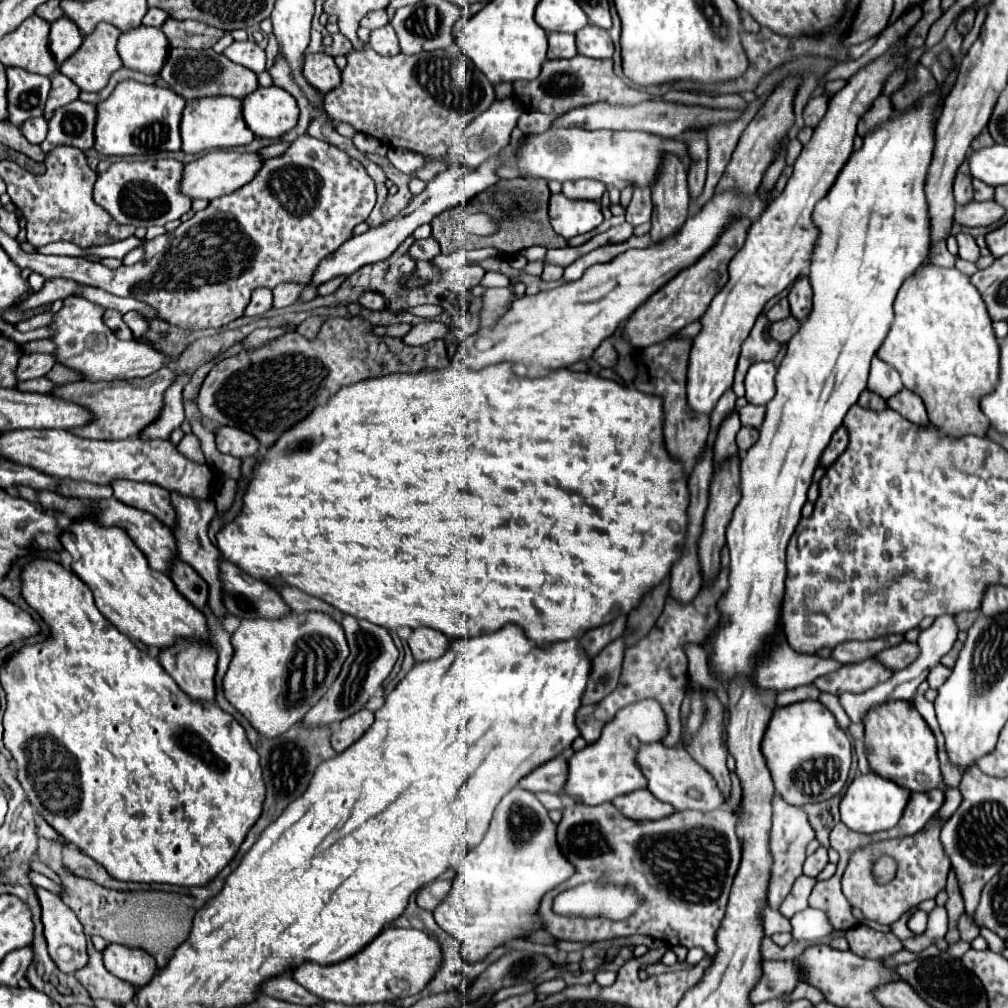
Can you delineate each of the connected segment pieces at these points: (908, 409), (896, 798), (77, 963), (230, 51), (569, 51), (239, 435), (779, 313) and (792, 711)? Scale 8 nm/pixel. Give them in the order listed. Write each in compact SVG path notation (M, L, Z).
M902 388L898 394L888 398L888 406L892 410L900 412L906 420L910 420L914 424L926 424L928 422L926 408L924 408L920 396L916 396L916 392L910 392L908 388Z
M868 772L868 774L856 776L848 786L840 802L840 816L842 816L842 822L854 832L864 832L864 834L882 832L898 824L908 800L910 800L910 792L906 788L900 788L892 780L886 780L874 772Z
M34 888L34 892L36 892L40 908L42 908L42 924L44 924L44 938L48 942L48 954L62 972L72 974L88 962L86 936L84 936L82 924L76 918L76 914L62 902L62 898L58 894L52 894L50 890L44 890L44 888Z
M252 40L234 42L234 44L230 44L230 46L224 50L224 54L226 54L232 62L236 62L236 64L240 64L240 66L246 66L246 68L258 72L258 74L266 68L266 52L264 52L256 42L252 42Z
M548 34L548 58L572 58L576 56L576 42L574 36L564 36L564 34Z
M218 426L214 430L216 446L222 454L230 454L234 458L246 458L256 454L256 438L240 428Z
M782 298L768 314L768 320L770 322L778 322L778 320L784 320L784 318L788 318L790 316L790 308L788 308L788 300L786 298Z
M818 700L774 708L762 740L762 754L770 768L776 792L788 804L820 802L838 794L850 770L850 738L838 728L834 714Z

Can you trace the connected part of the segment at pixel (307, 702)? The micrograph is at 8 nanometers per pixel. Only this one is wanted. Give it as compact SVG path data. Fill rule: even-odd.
M296 614L296 618L282 620L242 620L238 630L232 634L231 643L234 647L234 658L222 682L226 700L264 738L276 738L288 732L290 726L300 722L306 712L324 696L324 692L330 690L348 656L348 644L342 626L324 614Z

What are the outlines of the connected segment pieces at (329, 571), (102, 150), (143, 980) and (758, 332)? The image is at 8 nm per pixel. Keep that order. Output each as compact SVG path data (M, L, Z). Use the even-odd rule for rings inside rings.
M460 362L450 364L446 370L420 370L414 374L408 372L394 372L388 376L380 376L380 378L370 378L364 382L356 382L352 386L344 386L340 388L334 396L328 398L326 404L316 406L308 416L304 416L298 424L294 424L290 430L286 430L262 456L258 456L258 462L252 468L252 480L246 488L244 494L244 506L240 510L240 514L224 524L220 528L220 532L216 534L218 540L218 550L222 554L222 558L226 562L236 564L240 570L244 570L246 574L250 574L256 580L264 580L268 584L276 584L276 586L294 586L300 588L302 592L308 592L328 604L332 604L334 608L342 610L344 614L356 616L356 618L364 618L370 620L374 624L380 624L384 628L400 628L400 626L408 626L408 628L420 628L420 626L430 626L434 630L440 630L442 634L446 634L448 638L472 638L472 636L480 636L480 634L488 634L488 632L496 632L498 628L502 628L504 624L512 622L512 624L520 624L526 632L526 636L530 640L534 640L540 646L546 646L550 642L560 642L560 640L570 640L576 638L578 634L584 634L590 628L596 628L600 624L608 624L612 622L616 616L620 614L628 614L632 608L636 608L636 602L640 602L640 596L644 592L648 592L648 588L654 588L656 584L660 584L660 580L670 572L672 564L682 556L682 542L686 536L686 508L688 508L688 484L686 478L682 474L680 464L676 464L676 460L672 460L666 454L664 448L664 438L662 438L662 412L660 412L660 398L656 396L648 396L638 392L636 388L626 388L620 386L614 380L602 378L596 374L588 374L588 372L572 372L568 368L560 368L554 372L548 372L546 376L518 376L512 370L510 362L500 362L500 364L492 364L486 366L482 370L470 370Z
M124 80L106 100L98 104L94 148L102 156L156 154L166 150L180 150L180 118L184 104L184 98L176 96L176 92L172 92L170 88Z
M110 944L102 956L106 970L132 986L146 986L156 974L156 960L140 948Z
M760 316L750 332L750 336L744 340L742 344L742 352L740 352L740 360L738 360L738 368L736 368L736 378L734 378L734 394L738 398L744 396L744 376L748 372L748 368L754 362L762 362L762 360L772 360L776 356L776 352L780 350L780 344L776 344L776 340L772 340L768 336L768 320L766 316Z

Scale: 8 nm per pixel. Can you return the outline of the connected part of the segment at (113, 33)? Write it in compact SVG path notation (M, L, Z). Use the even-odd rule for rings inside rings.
M100 22L92 34L84 36L82 48L78 52L74 52L74 56L70 56L60 66L60 70L64 72L64 76L68 76L72 82L76 82L76 86L80 90L84 90L84 92L100 92L108 84L110 76L118 68L122 68L122 60L120 60L118 50L116 50L116 42L118 42L120 34L122 32L116 26L112 26L108 22Z

